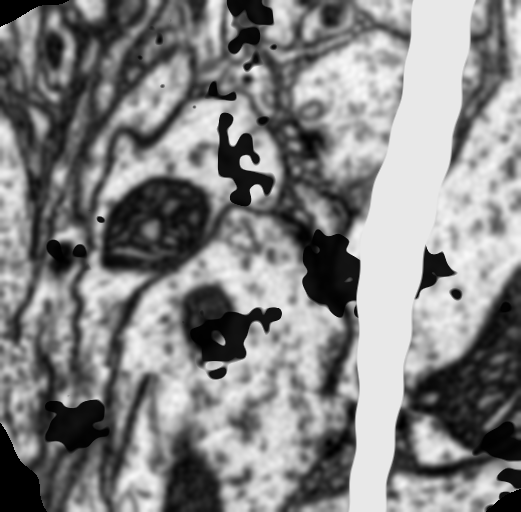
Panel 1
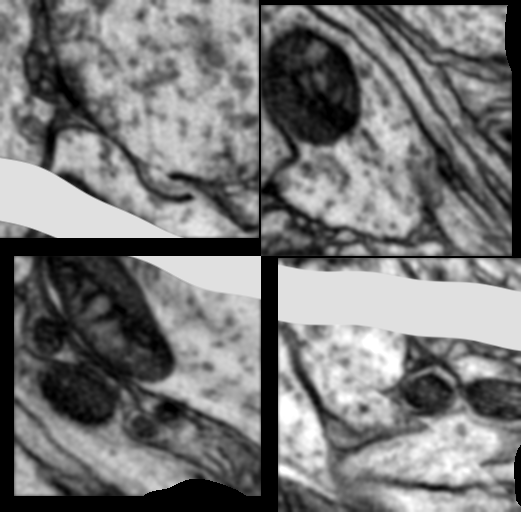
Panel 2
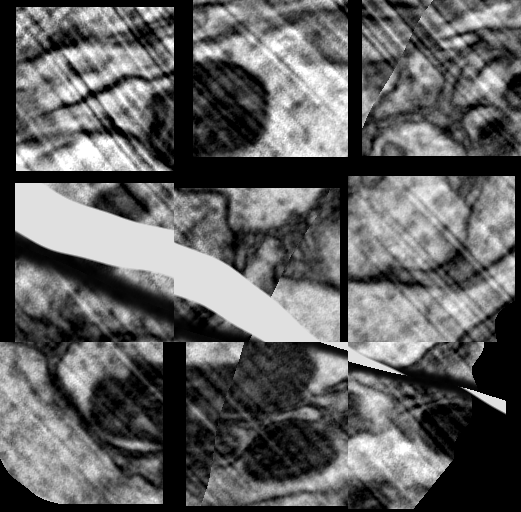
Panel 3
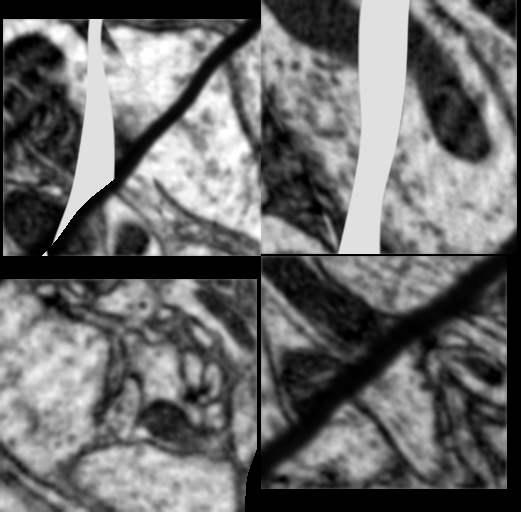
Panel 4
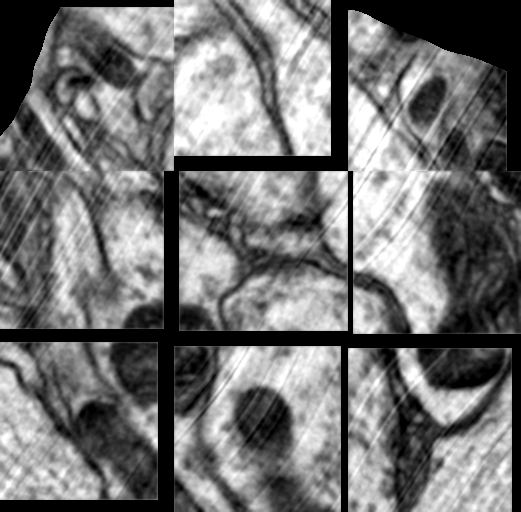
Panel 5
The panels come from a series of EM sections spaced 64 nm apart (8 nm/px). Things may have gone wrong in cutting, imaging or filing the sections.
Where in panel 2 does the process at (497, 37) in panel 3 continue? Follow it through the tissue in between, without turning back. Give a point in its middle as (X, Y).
(514, 284)

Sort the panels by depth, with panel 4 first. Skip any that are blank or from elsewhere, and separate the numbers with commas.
4, 5, 1, 3, 2

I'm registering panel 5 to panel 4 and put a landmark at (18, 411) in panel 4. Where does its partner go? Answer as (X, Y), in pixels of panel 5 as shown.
(238, 95)

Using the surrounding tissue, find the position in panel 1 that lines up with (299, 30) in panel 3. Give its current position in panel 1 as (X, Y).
(122, 136)

